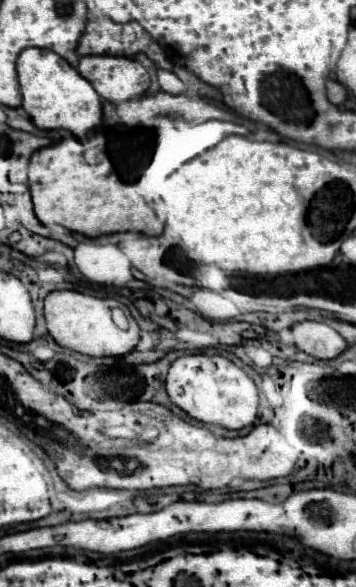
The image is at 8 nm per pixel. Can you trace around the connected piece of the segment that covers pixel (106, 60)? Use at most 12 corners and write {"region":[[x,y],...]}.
{"region":[[82,56],[78,72],[112,104],[150,86],[122,56]]}

